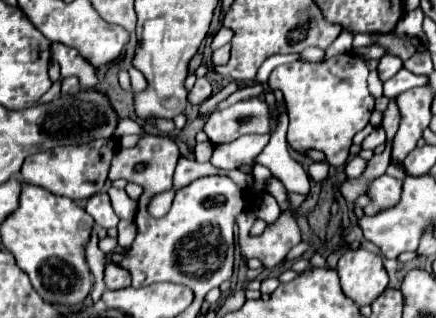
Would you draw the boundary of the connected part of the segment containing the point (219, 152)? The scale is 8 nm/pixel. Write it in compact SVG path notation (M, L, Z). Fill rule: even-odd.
M270 134L243 135L231 144L217 144L213 150L211 164L221 170L235 170L241 166L255 166L255 158L267 146Z

